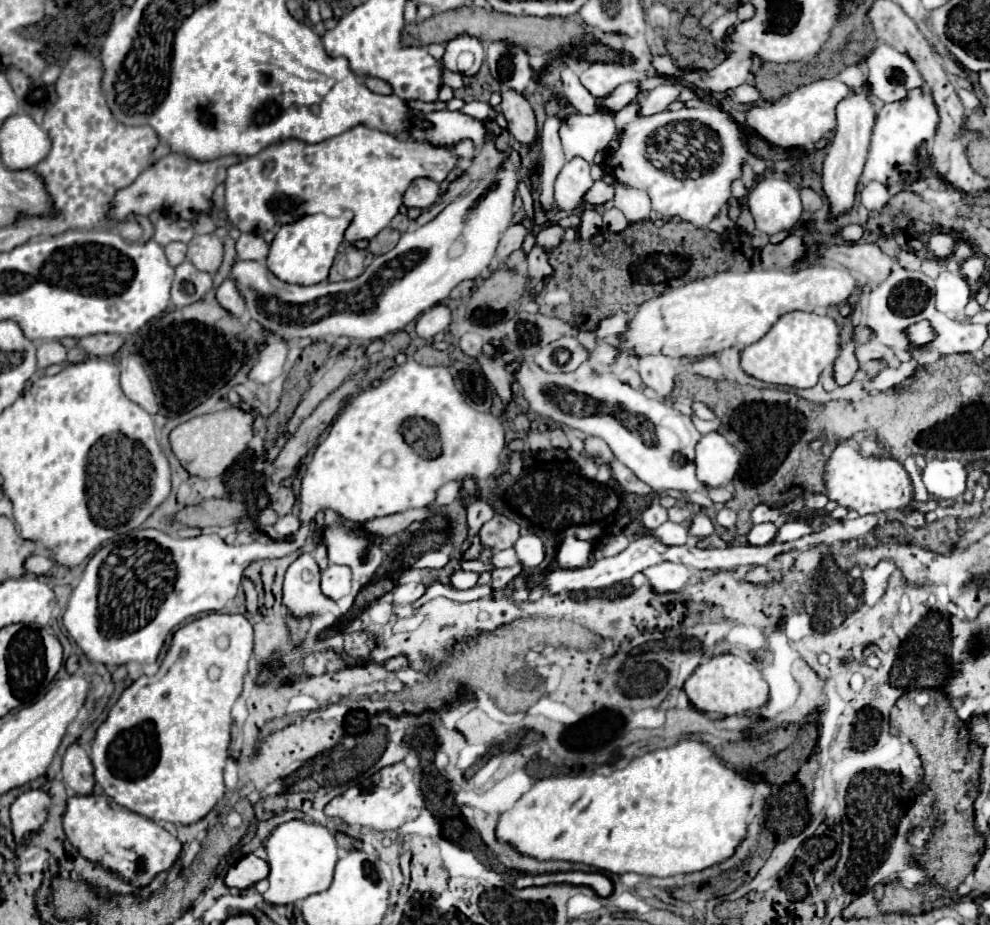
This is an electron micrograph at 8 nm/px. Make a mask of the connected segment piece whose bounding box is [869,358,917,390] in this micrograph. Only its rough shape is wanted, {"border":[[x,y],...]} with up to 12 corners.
{"border":[[915,358],[899,362],[899,368],[885,368],[869,388],[889,390],[899,386],[915,370]]}

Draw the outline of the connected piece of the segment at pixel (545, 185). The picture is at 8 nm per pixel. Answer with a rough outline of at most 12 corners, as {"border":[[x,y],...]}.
{"border":[[559,120],[541,130],[539,204],[551,212],[553,182],[565,164]]}

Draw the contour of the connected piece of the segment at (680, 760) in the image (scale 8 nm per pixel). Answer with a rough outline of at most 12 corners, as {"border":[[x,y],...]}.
{"border":[[685,738],[539,780],[497,840],[675,876],[743,842],[755,782]]}

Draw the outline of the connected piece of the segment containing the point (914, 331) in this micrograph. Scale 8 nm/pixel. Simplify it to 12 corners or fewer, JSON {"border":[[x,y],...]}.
{"border":[[927,322],[909,328],[913,344],[923,346],[933,340]]}

